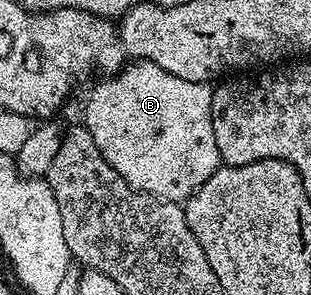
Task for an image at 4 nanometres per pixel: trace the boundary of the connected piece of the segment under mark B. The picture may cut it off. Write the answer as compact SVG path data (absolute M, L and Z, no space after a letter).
M148 60L134 61L132 64L126 65L119 73L106 77L101 81L105 82L99 83L90 92L89 99L85 102L85 119L83 119L83 125L85 129L91 132L95 144L99 148L99 152L107 160L107 164L111 164L111 168L115 168L115 172L119 172L121 181L128 184L133 190L143 194L150 194L156 198L162 198L168 202L184 203L222 165L221 157L215 144L215 132L213 131L214 87L207 82L192 82L191 80L176 78L171 72L159 68L154 62Z

